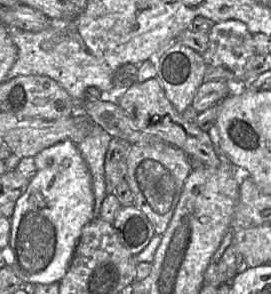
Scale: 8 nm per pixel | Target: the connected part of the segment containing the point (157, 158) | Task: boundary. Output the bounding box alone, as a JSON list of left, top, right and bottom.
[124,144,193,236]

